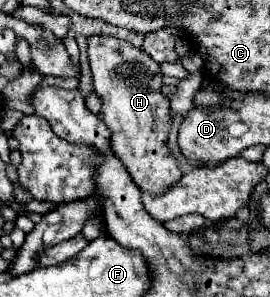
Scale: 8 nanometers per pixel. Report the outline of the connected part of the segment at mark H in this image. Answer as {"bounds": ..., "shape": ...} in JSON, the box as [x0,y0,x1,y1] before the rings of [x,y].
{"bounds":[87,36,181,194],"shape":[[[89,36],[87,54],[93,72],[95,94],[103,98],[103,122],[113,132],[111,148],[125,164],[129,176],[141,192],[163,194],[181,180],[177,160],[171,156],[167,136],[171,128],[169,100],[161,94],[159,64],[143,50],[111,36]]]}

